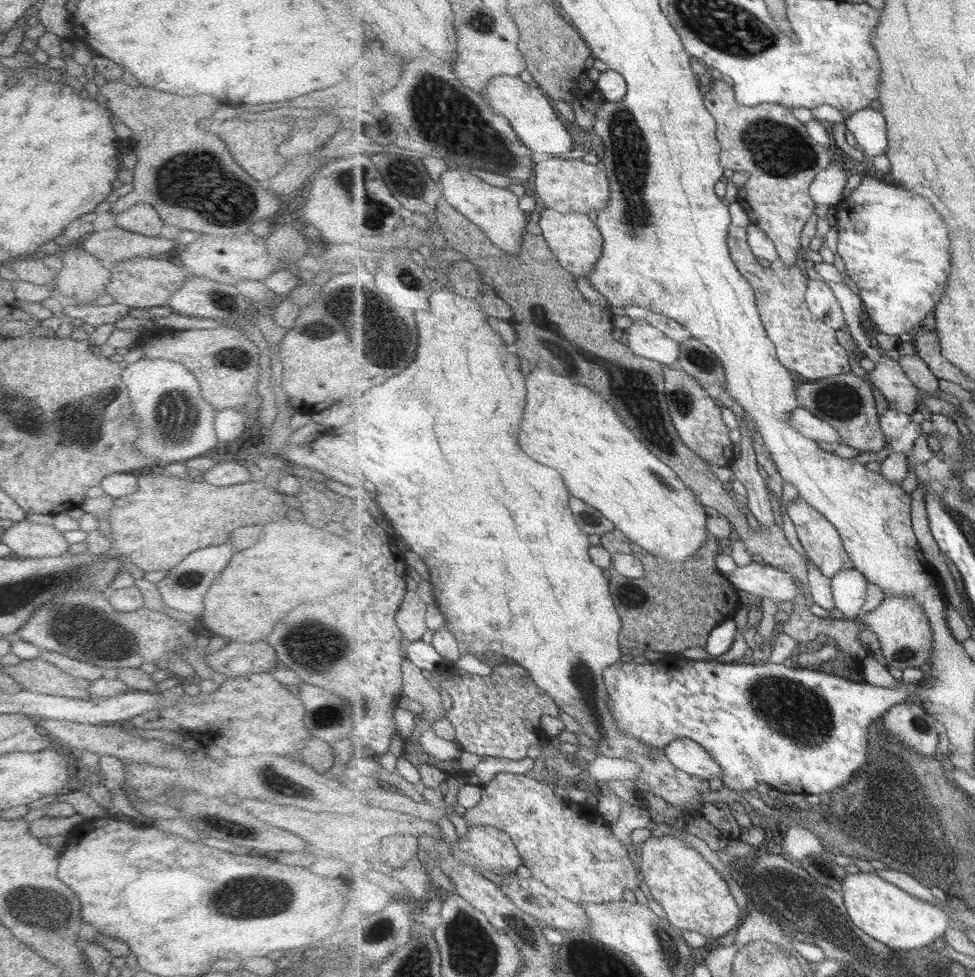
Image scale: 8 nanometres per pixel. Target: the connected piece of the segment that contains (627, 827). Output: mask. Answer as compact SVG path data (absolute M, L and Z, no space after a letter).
M623 801L621 816L613 824L609 824L609 828L621 840L621 844L629 849L632 844L630 839L632 830L648 828L651 822L651 814L646 807L632 805L627 801Z

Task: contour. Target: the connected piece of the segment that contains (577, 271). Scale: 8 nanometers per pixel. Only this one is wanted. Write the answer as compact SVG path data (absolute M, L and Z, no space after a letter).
M545 208L541 210L539 224L543 229L545 241L551 246L551 250L557 254L561 266L571 274L589 276L604 251L604 237L597 223L593 222L587 214L565 214L555 209Z

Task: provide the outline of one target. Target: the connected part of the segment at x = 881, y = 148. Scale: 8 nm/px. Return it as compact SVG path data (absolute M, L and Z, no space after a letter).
M871 108L860 110L845 120L845 124L852 134L855 136L856 146L863 152L865 156L865 164L860 168L866 168L870 165L872 158L886 154L888 149L888 124L885 115L879 110Z

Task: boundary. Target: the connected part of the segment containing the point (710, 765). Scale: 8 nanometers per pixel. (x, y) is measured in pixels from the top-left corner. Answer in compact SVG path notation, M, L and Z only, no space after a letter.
M687 737L675 739L665 748L665 753L678 769L688 772L691 776L707 780L718 777L723 780L725 770L721 768L721 764L713 758L712 753L693 739Z

